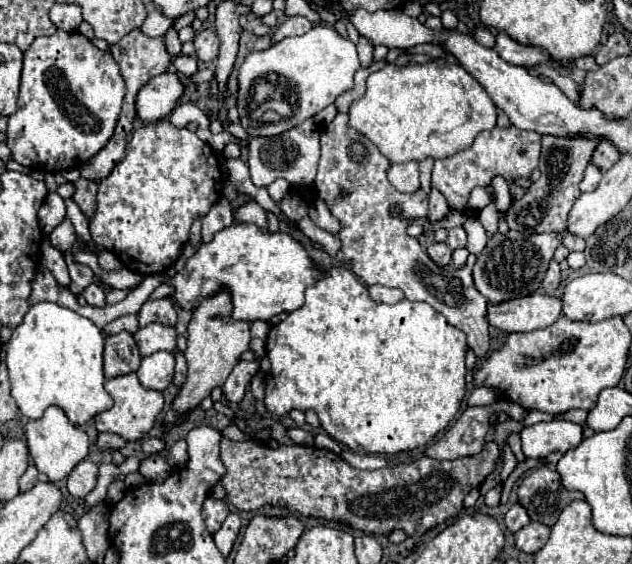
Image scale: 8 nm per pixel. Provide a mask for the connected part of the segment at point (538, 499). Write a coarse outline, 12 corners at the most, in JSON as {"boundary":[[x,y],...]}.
{"boundary":[[541,466],[519,484],[531,520],[553,526],[561,510],[583,500],[555,470]]}

